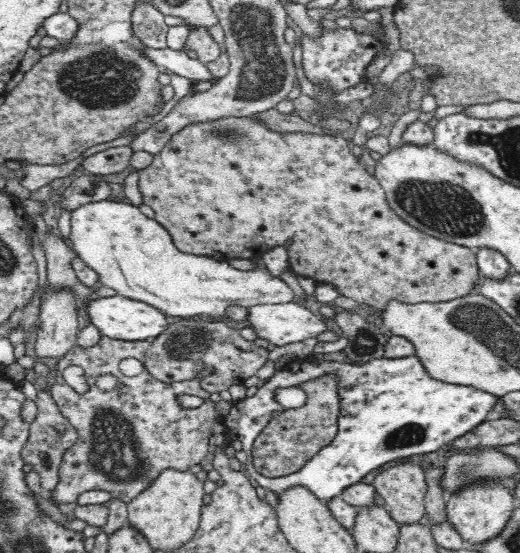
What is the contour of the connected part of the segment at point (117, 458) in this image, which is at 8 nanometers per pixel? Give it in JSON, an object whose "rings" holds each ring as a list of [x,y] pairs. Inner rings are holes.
{"rings":[[[101,336],[101,339],[93,347],[83,349],[76,345],[57,362],[54,371],[55,382],[51,385],[50,395],[56,401],[60,413],[68,419],[78,436],[77,442],[64,453],[65,457],[63,457],[59,471],[60,481],[52,491],[53,499],[57,503],[71,503],[82,493],[97,489],[109,492],[113,498],[129,503],[147,485],[151,484],[161,471],[168,468],[188,471],[193,465],[199,464],[209,453],[211,429],[220,416],[215,410],[216,404],[209,400],[210,392],[202,388],[199,378],[210,374],[211,369],[204,369],[195,379],[173,381],[173,383],[156,380],[147,369],[135,376],[122,374],[119,370],[119,363],[127,357],[135,357],[143,362],[150,345],[150,339],[123,341]],[[69,365],[77,365],[84,371],[89,389],[82,395],[63,380],[62,373]],[[107,373],[115,375],[119,379],[119,384],[111,391],[101,390],[95,384],[99,375],[107,375]],[[181,393],[203,397],[205,403],[197,409],[185,409],[177,401]]]}

